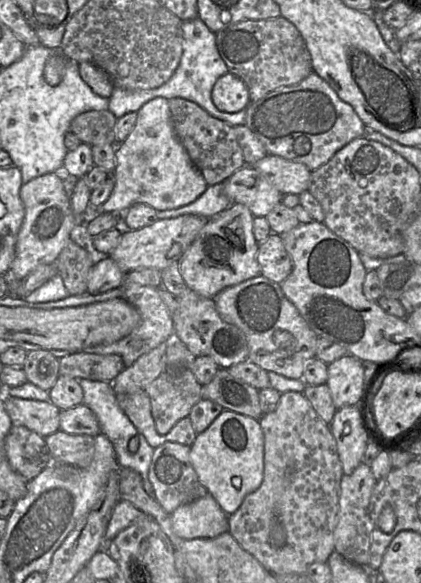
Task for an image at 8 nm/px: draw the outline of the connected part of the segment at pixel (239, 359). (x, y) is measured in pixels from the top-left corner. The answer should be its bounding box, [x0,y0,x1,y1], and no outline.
[172,288,249,368]

